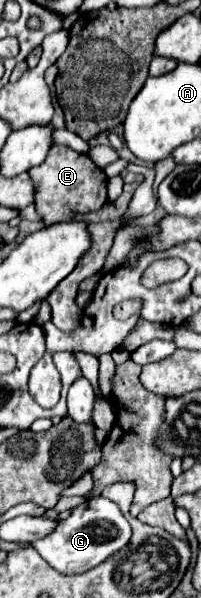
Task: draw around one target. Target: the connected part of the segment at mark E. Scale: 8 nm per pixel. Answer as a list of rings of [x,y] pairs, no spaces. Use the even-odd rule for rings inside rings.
[[[52,146],[44,164],[32,168],[28,174],[34,182],[34,206],[44,226],[72,222],[78,214],[96,212],[108,202],[106,174],[90,160],[88,154],[78,154],[66,146]]]

